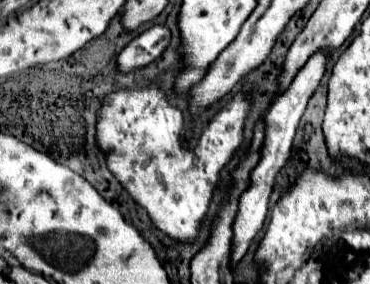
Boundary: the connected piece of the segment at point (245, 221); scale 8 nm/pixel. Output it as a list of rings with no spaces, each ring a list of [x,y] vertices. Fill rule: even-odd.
[[[317,53],[313,55],[307,65],[299,71],[299,77],[295,77],[295,81],[289,85],[289,89],[273,103],[269,115],[265,117],[265,123],[267,123],[267,135],[265,135],[265,145],[261,149],[261,161],[259,165],[253,169],[251,173],[251,185],[249,189],[243,193],[243,197],[239,199],[239,211],[237,211],[237,219],[235,219],[235,225],[233,225],[233,231],[235,231],[235,239],[233,239],[233,259],[231,263],[235,265],[237,261],[243,259],[243,255],[247,253],[247,247],[249,247],[249,241],[257,235],[257,231],[261,229],[263,221],[265,221],[265,215],[267,215],[267,203],[269,203],[269,195],[271,195],[271,189],[275,185],[275,177],[277,173],[281,171],[281,167],[287,163],[289,159],[289,151],[291,151],[291,145],[293,145],[293,137],[295,137],[295,131],[297,131],[297,125],[299,125],[299,119],[307,107],[307,101],[309,97],[313,95],[313,91],[319,87],[319,81],[327,69],[327,61],[329,57],[325,53]]]

